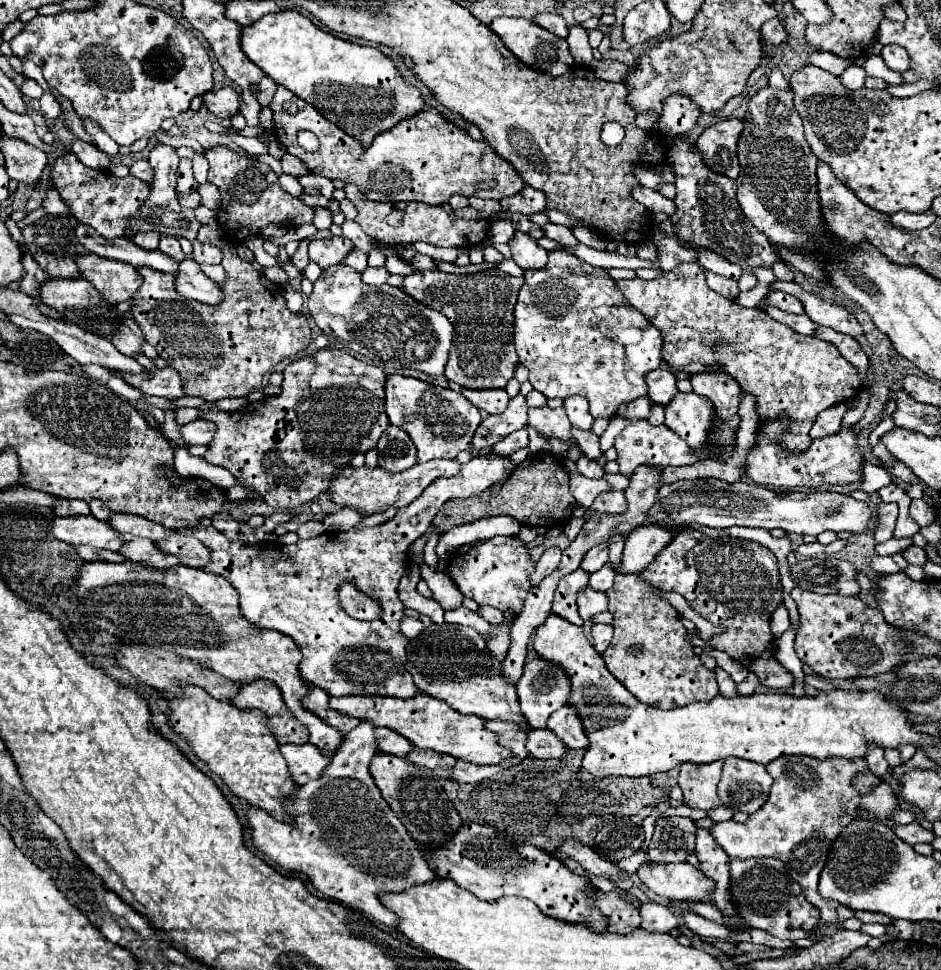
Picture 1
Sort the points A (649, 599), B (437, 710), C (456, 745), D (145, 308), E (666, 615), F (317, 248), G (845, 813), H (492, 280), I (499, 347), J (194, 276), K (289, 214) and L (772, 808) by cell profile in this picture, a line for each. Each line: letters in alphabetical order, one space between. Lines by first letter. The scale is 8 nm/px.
A E
B C
D
F
G L
H I
J
K

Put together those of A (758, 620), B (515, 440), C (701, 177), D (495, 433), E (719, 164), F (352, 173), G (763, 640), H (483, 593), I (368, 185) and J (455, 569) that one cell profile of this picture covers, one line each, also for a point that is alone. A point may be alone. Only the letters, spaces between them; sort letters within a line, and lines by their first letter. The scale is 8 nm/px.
A G
B
C
D
E
F I
H J

